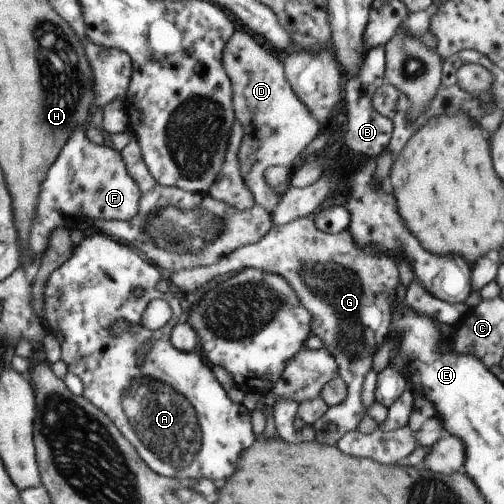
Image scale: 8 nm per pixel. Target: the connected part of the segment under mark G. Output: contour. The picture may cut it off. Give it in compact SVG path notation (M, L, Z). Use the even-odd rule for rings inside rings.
M307 215L297 218L293 222L288 222L285 226L272 226L263 239L238 248L231 255L225 256L224 259L220 259L219 262L211 266L173 271L169 274L168 279L172 283L173 290L179 296L183 296L192 291L196 293L201 286L215 276L243 271L244 268L261 268L263 272L275 272L279 276L283 276L296 290L300 304L312 313L312 334L319 336L323 342L323 348L334 354L339 368L338 374L345 382L347 396L341 404L328 408L325 414L311 426L317 442L335 444L343 434L357 428L357 423L365 413L362 401L364 376L371 370L373 354L383 343L389 326L392 324L392 315L396 308L394 290L400 282L400 274L395 261L389 260L389 257L386 257L385 253L379 252L379 250L357 248L352 233L347 232L347 230L343 230L339 234L321 232L315 223L315 217Z

